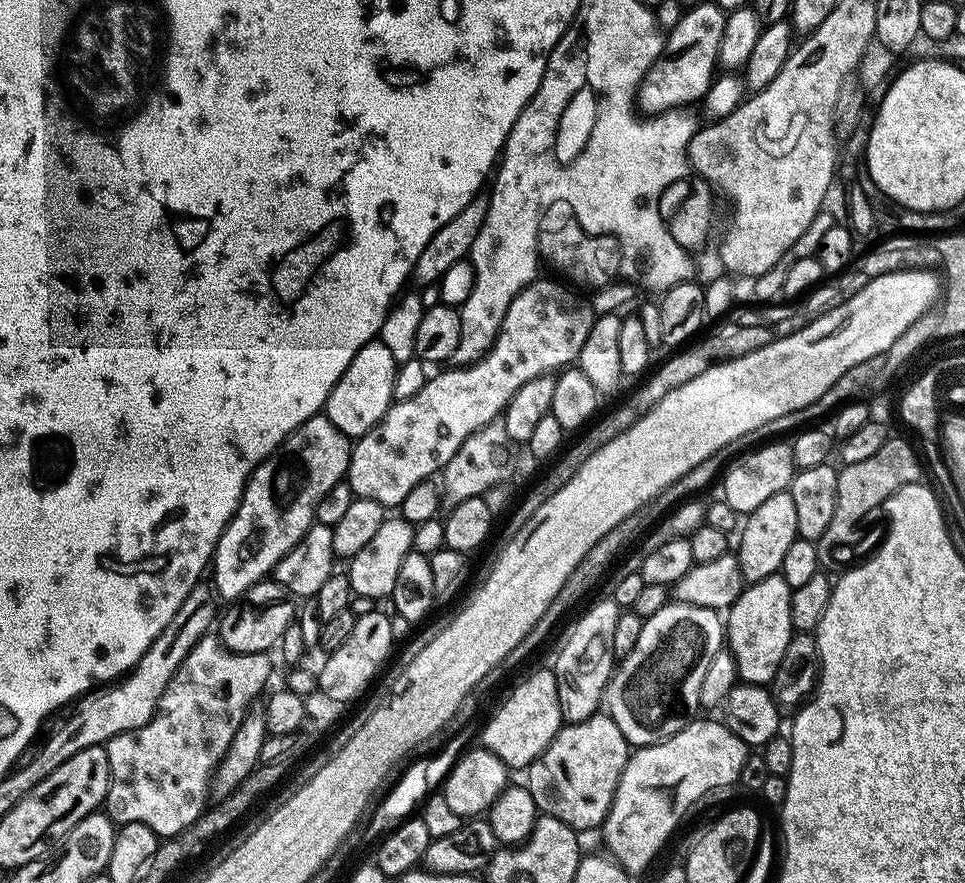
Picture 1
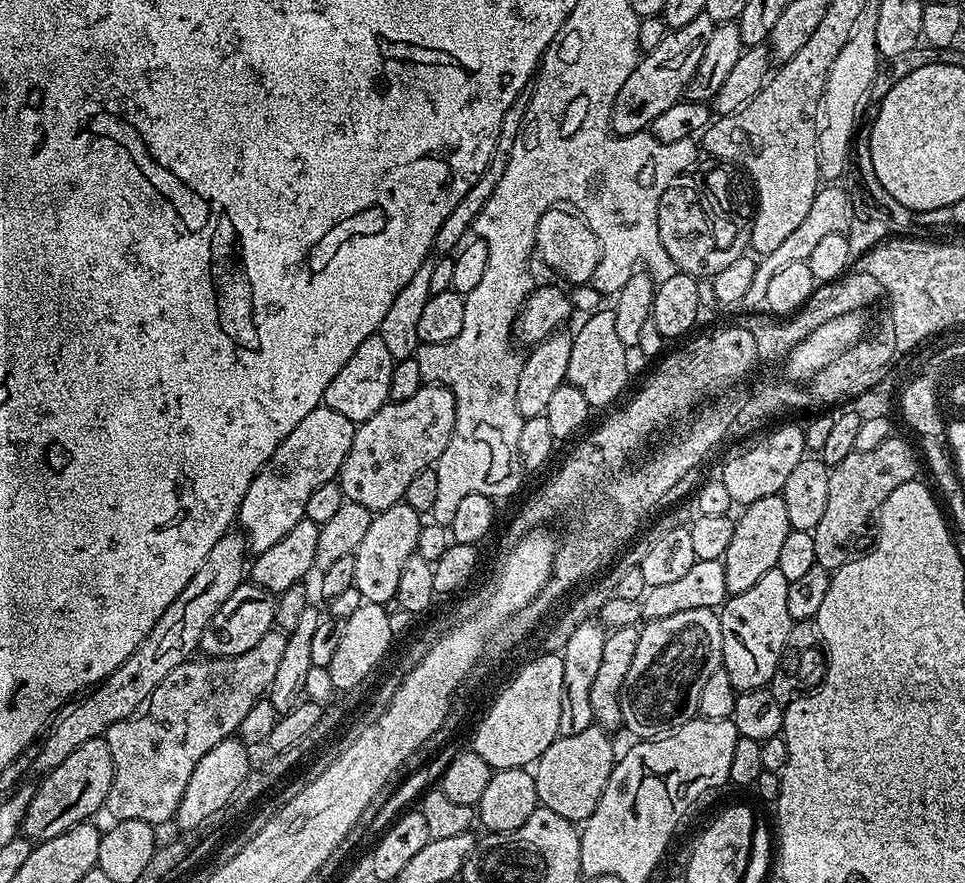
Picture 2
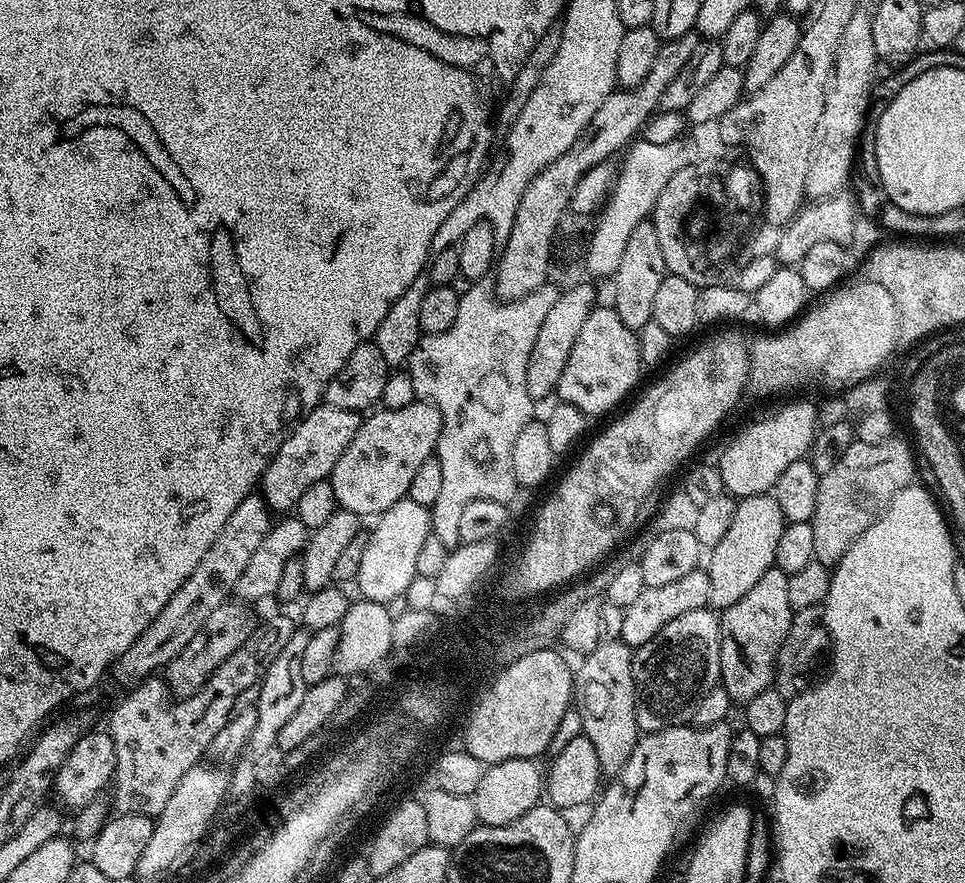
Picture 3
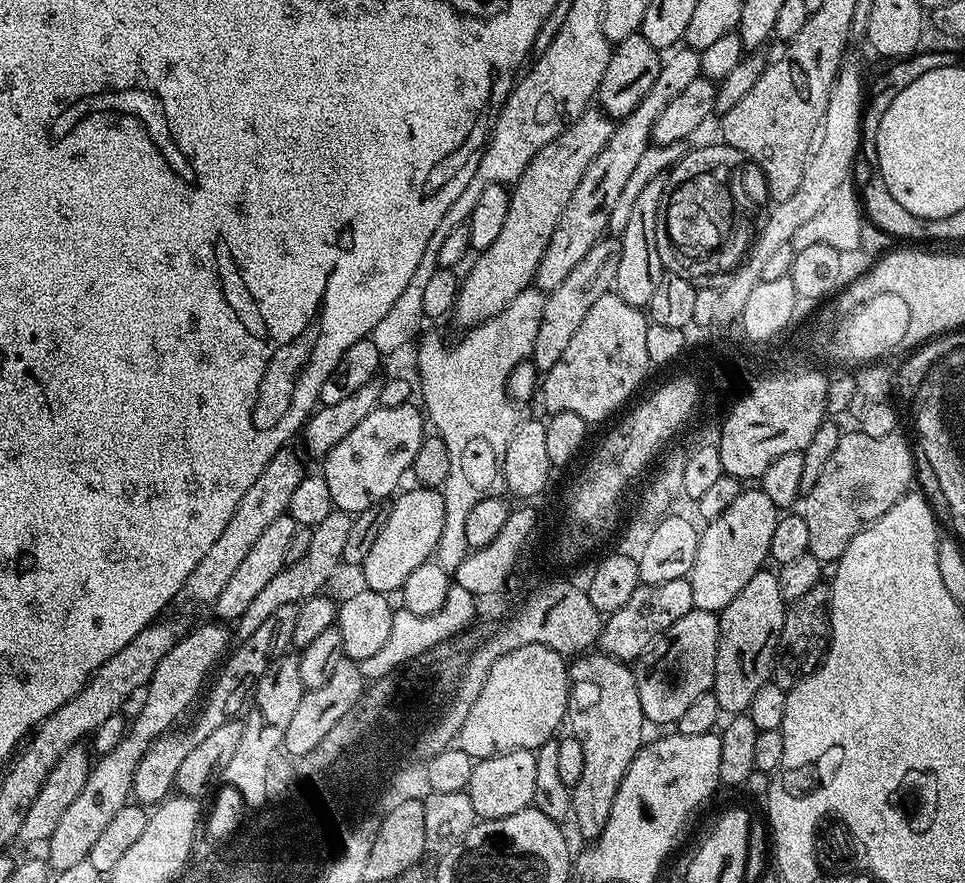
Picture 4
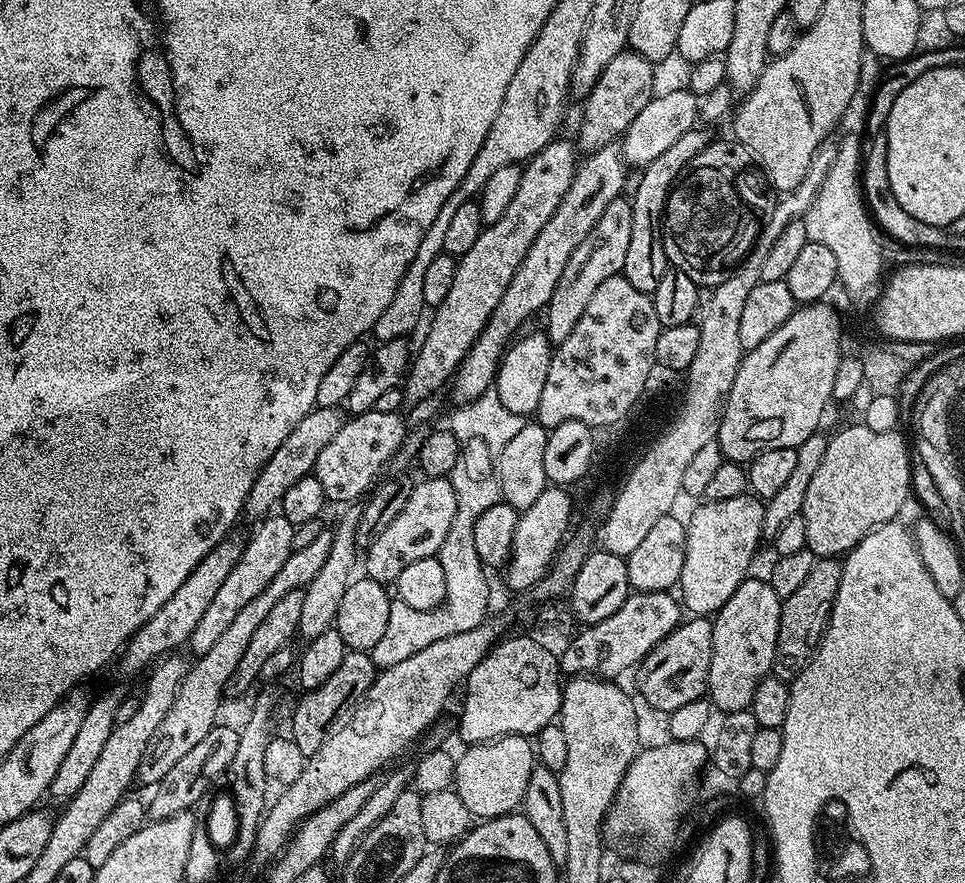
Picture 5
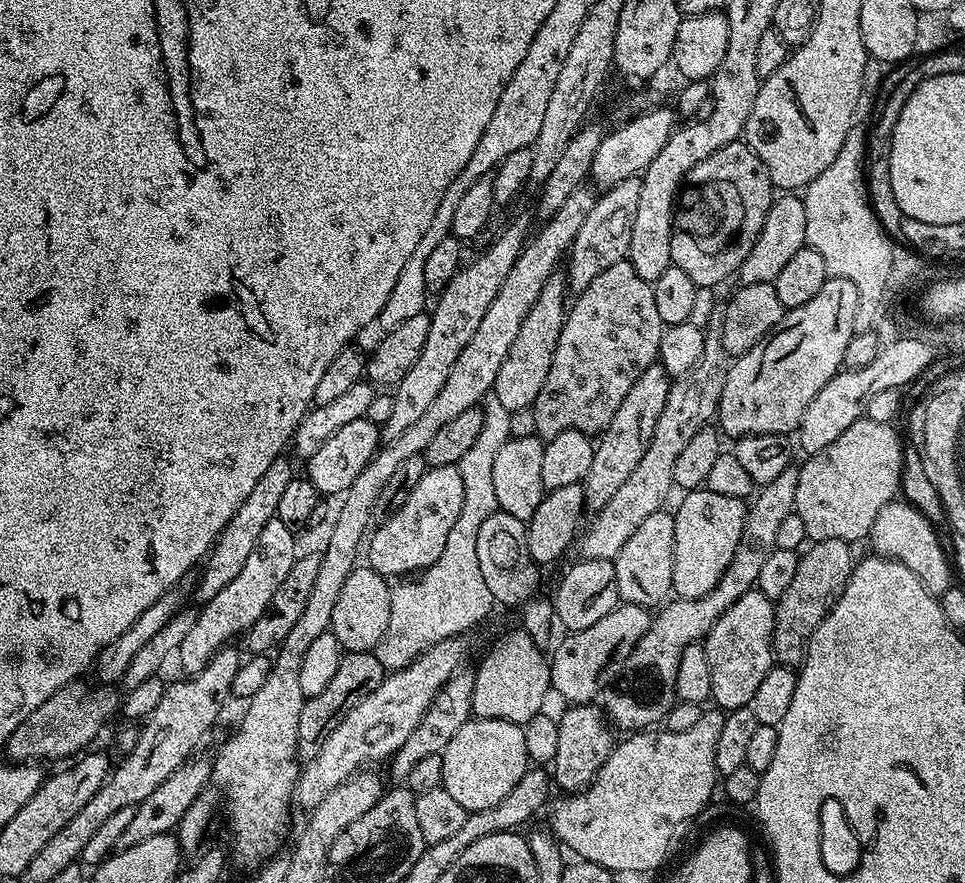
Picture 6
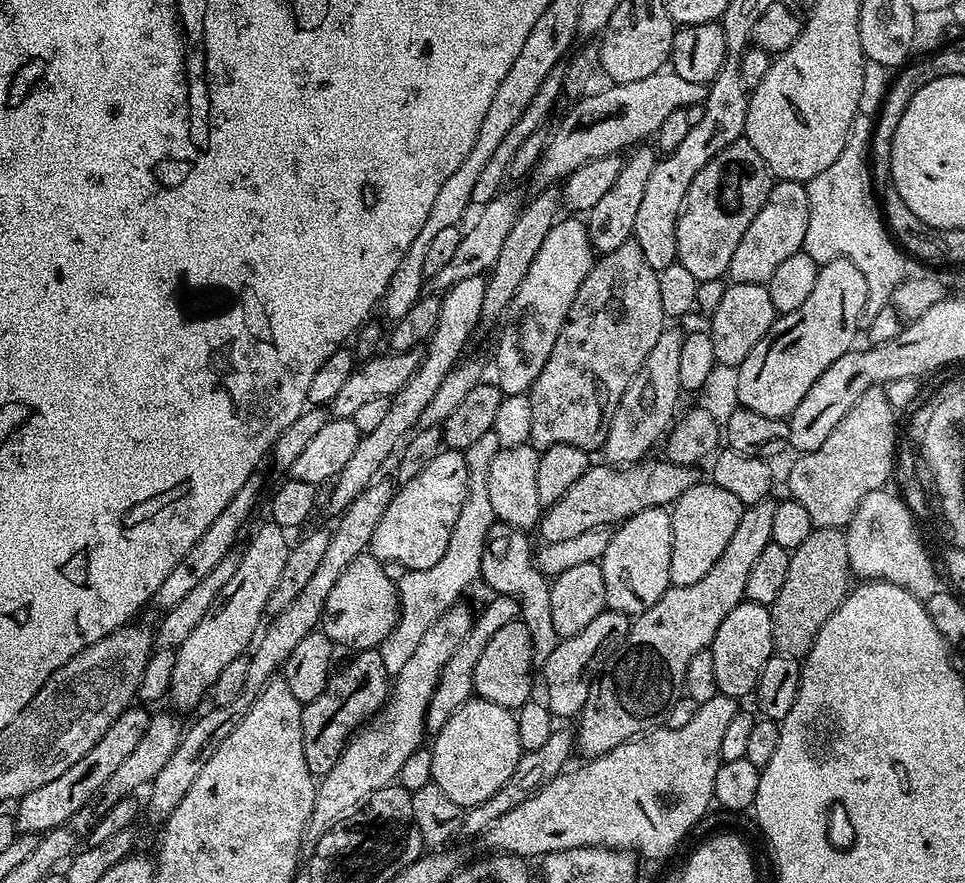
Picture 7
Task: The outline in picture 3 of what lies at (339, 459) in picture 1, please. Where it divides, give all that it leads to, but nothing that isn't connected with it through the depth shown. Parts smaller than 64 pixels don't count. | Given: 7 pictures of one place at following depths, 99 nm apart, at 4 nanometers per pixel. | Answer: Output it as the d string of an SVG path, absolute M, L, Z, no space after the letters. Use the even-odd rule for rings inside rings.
M321 402L309 407L291 425L290 431L280 441L278 450L272 455L272 461L266 466L258 485L273 513L291 513L298 498L302 498L302 493L308 487L314 486L314 482L322 482L331 477L334 462L342 458L342 450L346 450L346 446L350 446L350 441L354 439L354 434L358 434L361 419L359 412L342 410L338 406Z

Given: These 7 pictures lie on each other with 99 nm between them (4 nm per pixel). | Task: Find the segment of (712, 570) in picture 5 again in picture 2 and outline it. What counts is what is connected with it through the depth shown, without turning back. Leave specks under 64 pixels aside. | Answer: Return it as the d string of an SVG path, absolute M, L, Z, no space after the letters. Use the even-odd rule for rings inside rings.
M783 495L758 498L758 502L743 505L741 512L744 513L735 517L734 538L730 538L730 546L726 546L723 559L726 590L730 594L750 590L750 586L754 586L754 582L758 582L766 570L775 568L786 534L792 531Z

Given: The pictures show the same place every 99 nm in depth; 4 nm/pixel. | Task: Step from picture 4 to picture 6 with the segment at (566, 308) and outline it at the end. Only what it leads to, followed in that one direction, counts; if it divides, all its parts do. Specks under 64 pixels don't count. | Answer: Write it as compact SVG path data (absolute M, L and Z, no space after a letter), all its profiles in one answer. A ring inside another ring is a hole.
M640 176L626 178L626 182L618 182L612 188L605 188L594 202L594 210L586 214L586 222L574 238L570 253L566 258L568 274L566 284L573 293L579 294L606 270L606 266L614 266L614 262L628 259L630 250L630 234L634 234L634 217L638 215L638 197L642 195Z

